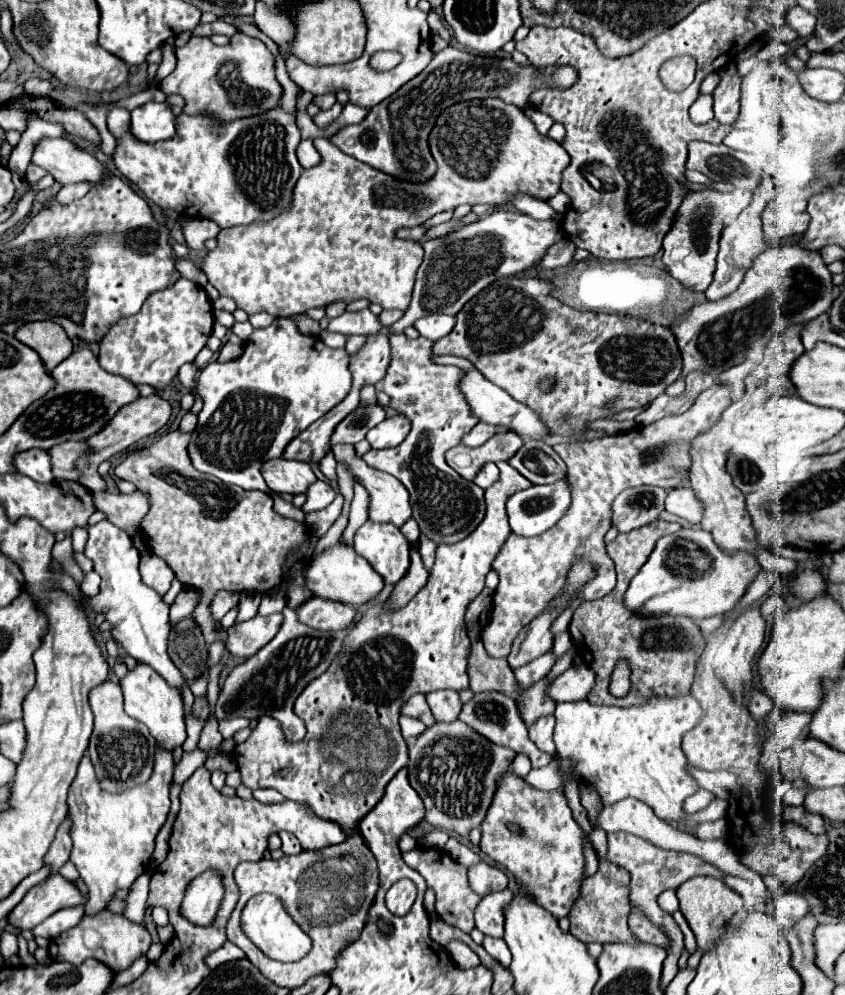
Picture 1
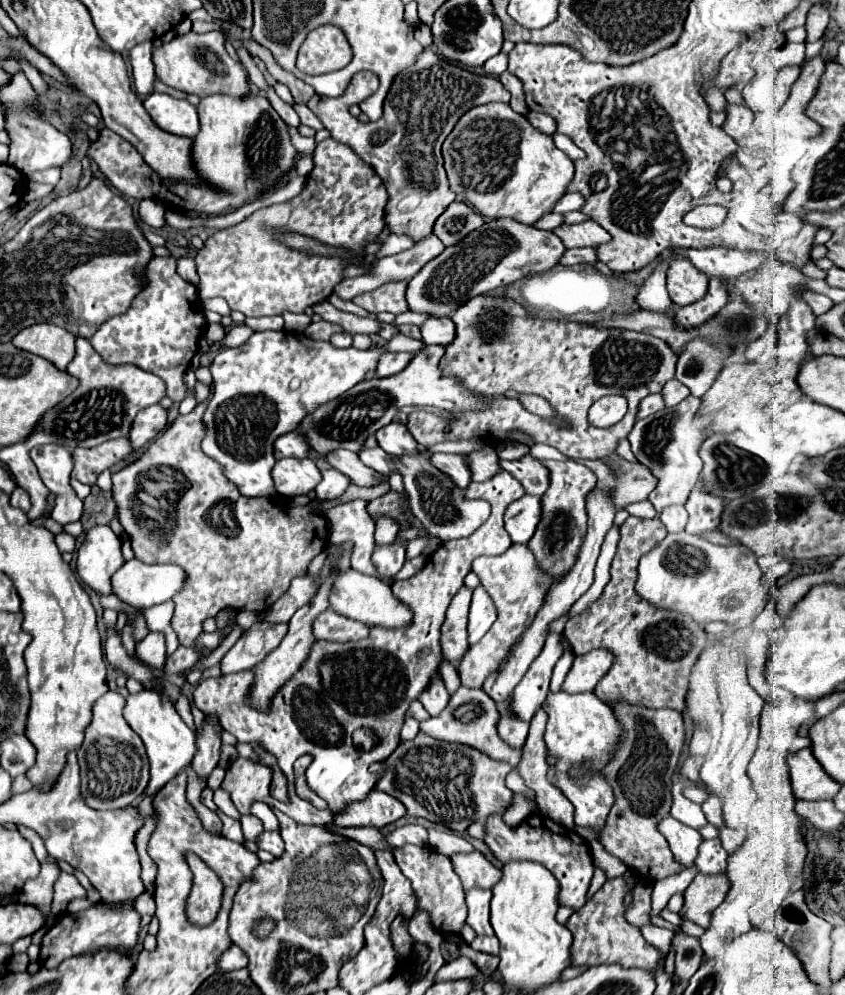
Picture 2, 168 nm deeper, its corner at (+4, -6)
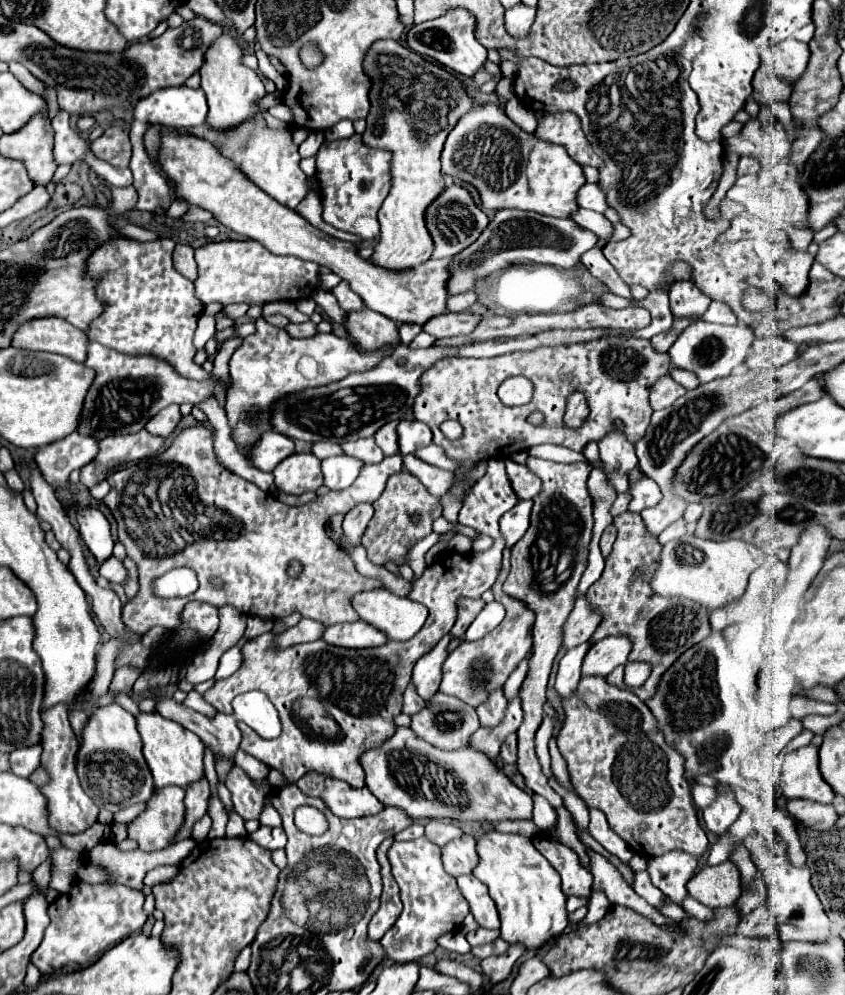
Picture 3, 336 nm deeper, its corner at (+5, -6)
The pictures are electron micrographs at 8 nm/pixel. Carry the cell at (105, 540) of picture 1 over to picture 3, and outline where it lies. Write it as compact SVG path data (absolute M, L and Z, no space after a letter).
M77 506L75 518L81 526L81 538L93 552L97 562L109 558L113 552L113 538L109 532L109 522L103 516L103 512L93 506Z

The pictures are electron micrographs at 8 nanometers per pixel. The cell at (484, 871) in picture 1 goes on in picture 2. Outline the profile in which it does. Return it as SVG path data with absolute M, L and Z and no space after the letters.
M478 850L470 854L454 854L452 858L454 870L462 880L464 890L470 888L486 888L490 890L500 880L500 870L496 870Z

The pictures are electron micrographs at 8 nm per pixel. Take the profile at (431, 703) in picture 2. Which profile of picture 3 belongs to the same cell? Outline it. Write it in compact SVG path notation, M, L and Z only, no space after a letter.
M445 634L437 646L425 654L413 668L413 682L415 682L415 688L417 688L417 694L427 702L437 690L439 690L439 684L441 684L441 668L443 668L443 662L447 658L447 646L451 642L451 634Z

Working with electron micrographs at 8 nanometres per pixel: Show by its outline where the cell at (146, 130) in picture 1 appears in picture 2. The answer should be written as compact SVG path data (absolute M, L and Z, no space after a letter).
M150 94L144 100L144 108L164 132L186 138L192 138L198 132L196 108L186 100L176 100L168 94Z

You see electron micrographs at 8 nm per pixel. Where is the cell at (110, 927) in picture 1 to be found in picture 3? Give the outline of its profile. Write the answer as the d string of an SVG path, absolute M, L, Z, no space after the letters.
M75 880L67 894L61 894L49 906L51 924L45 930L41 946L33 952L31 962L39 968L41 978L61 974L67 966L85 966L91 964L97 956L125 940L129 934L137 932L147 914L143 910L145 896L139 890L131 890L119 884L87 884Z

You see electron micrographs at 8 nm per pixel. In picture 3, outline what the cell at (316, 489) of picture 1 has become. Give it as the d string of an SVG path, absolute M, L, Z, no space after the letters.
M341 454L335 458L325 458L323 460L325 486L329 486L331 490L345 490L355 482L361 468L363 468L363 462L359 462L359 458L347 456L347 454Z

